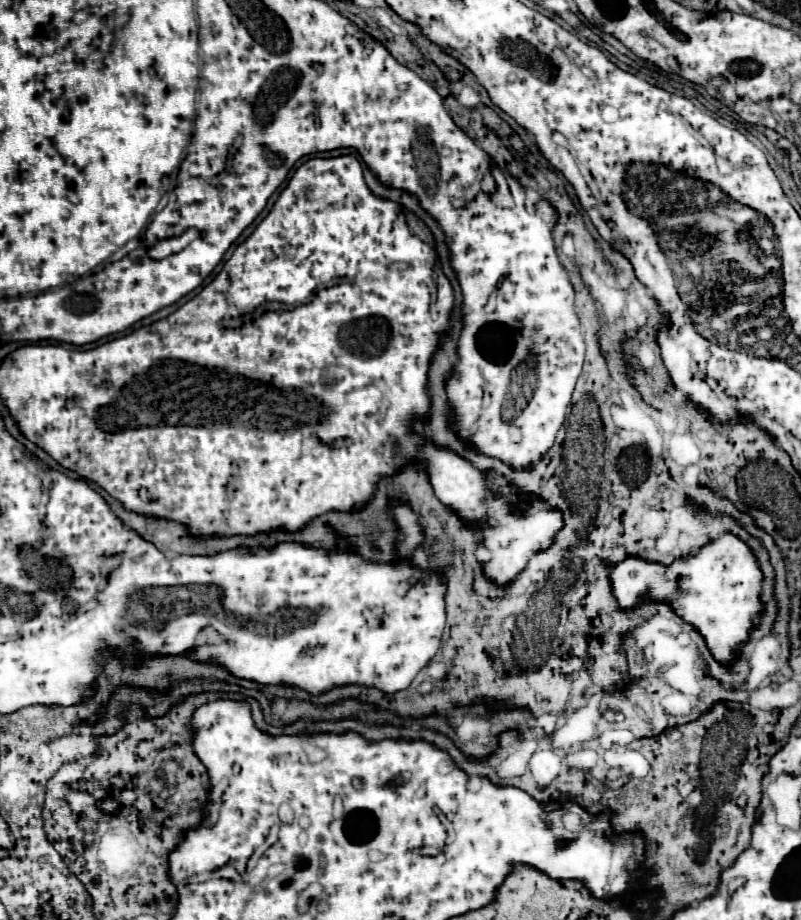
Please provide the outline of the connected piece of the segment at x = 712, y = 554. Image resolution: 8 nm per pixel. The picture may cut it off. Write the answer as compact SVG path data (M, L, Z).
M720 535L706 545L698 557L674 561L668 567L630 557L616 565L610 577L620 609L632 609L644 593L658 601L672 603L674 611L704 635L712 655L726 665L734 659L734 647L748 641L750 619L760 611L758 591L762 575L756 567L756 559L742 563L742 541L732 535Z

